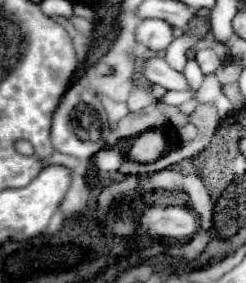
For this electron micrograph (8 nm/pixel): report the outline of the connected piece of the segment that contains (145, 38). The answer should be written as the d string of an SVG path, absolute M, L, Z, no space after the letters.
M143 20L135 30L135 40L143 48L159 52L171 44L173 34L165 20Z

